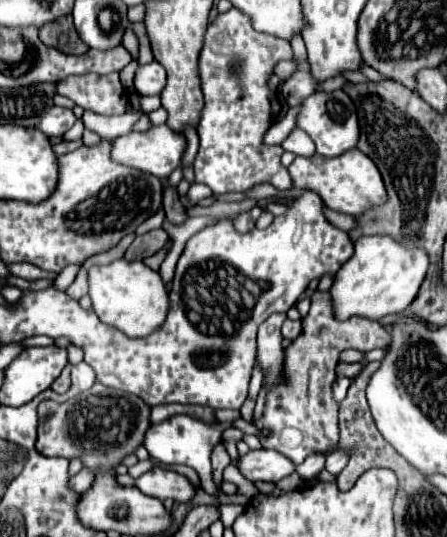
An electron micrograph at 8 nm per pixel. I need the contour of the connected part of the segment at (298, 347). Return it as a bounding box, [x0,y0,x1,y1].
[258,292,388,464]

